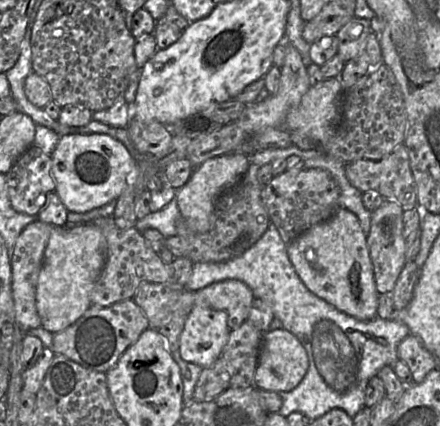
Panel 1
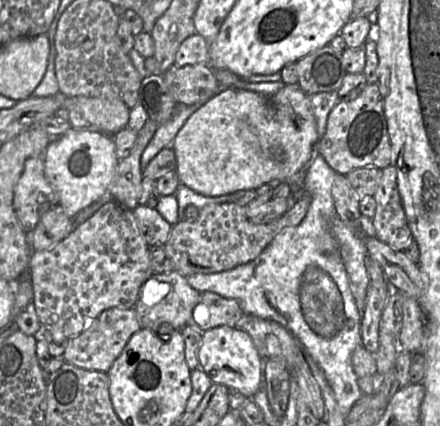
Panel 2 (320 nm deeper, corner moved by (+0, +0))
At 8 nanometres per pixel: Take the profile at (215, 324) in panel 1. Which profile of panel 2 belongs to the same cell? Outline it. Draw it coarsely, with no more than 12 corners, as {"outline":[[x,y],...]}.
{"outline":[[203,332],[199,368],[212,383],[252,398],[263,386],[249,334]]}

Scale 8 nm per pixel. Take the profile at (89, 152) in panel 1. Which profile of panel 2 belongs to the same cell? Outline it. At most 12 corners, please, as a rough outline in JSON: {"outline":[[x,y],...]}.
{"outline":[[70,128],[43,154],[71,219],[108,193],[113,137]]}

